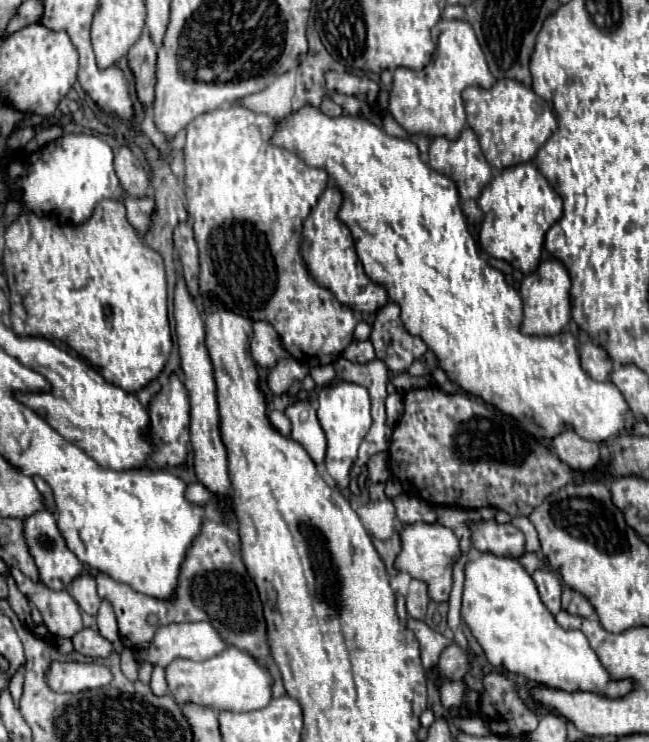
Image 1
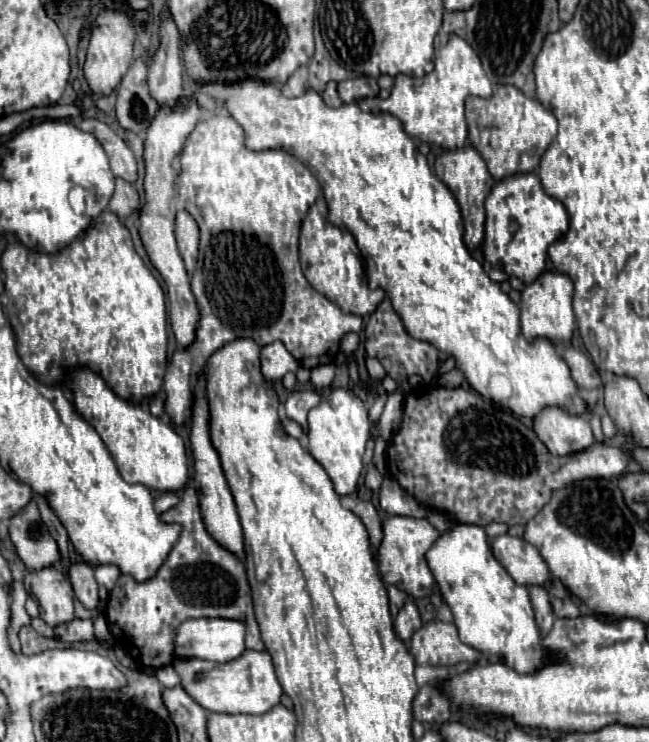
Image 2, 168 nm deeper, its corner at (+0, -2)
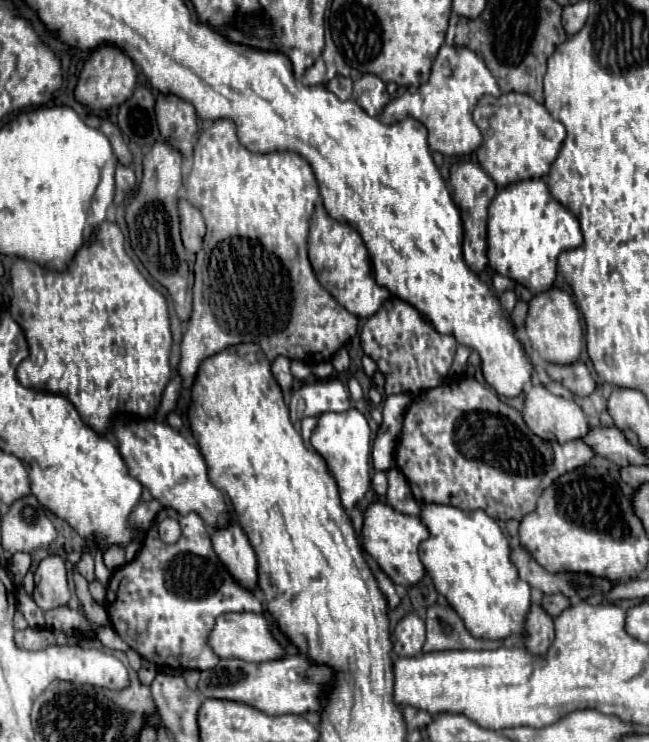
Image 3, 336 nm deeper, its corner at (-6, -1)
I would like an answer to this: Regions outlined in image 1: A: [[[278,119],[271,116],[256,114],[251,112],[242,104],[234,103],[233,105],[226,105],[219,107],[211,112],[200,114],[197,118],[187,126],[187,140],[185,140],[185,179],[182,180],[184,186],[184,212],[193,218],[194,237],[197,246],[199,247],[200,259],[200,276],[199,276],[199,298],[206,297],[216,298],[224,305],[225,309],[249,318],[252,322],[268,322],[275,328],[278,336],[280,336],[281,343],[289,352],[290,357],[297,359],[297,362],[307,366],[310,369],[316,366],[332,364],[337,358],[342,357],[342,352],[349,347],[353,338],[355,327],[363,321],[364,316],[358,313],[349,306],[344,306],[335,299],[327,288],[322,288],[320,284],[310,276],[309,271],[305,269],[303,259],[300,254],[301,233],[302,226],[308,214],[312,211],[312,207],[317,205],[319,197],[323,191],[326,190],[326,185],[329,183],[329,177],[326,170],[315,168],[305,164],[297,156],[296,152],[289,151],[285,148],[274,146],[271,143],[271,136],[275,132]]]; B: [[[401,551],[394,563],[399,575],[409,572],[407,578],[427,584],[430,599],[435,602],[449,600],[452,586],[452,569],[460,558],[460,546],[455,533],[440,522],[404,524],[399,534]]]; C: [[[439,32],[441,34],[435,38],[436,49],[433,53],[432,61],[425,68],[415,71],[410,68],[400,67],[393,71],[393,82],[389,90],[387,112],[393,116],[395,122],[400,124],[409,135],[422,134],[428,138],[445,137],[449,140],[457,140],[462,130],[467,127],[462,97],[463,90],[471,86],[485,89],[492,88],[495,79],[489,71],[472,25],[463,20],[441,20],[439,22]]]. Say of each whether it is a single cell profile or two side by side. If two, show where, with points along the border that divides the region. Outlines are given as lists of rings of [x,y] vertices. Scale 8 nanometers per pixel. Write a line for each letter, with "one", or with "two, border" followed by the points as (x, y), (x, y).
A: one
B: one
C: one

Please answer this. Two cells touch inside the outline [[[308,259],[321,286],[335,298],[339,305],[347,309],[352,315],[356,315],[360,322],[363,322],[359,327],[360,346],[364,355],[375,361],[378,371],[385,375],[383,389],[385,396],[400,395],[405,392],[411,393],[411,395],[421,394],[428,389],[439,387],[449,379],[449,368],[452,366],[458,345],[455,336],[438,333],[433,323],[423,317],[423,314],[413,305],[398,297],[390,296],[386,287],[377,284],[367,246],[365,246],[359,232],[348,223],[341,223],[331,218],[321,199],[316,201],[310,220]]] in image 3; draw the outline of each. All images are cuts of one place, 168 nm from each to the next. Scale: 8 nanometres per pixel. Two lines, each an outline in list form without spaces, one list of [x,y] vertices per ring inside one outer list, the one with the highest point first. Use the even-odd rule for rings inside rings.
[[[321,199],[316,201],[310,220],[308,259],[321,286],[360,322],[371,317],[390,297],[389,290],[376,282],[367,246],[359,232],[348,223],[331,218]]]
[[[388,297],[380,309],[361,323],[359,332],[364,355],[375,361],[378,371],[385,375],[385,396],[405,392],[411,395],[421,394],[439,387],[449,379],[449,368],[452,366],[458,341],[453,334],[438,333],[431,321],[403,299]]]

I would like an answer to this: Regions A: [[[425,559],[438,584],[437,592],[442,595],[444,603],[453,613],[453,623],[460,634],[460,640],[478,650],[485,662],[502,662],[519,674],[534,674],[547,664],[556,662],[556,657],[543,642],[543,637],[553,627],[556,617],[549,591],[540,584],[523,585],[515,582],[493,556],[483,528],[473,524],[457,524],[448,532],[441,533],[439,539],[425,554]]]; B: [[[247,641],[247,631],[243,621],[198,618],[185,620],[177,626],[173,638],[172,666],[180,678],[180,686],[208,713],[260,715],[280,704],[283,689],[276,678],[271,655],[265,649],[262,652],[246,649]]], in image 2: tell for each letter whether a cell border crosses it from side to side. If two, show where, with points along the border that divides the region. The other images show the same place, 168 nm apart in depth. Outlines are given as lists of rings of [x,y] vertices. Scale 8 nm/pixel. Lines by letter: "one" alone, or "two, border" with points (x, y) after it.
A: two, border (528, 585), (530, 604), (536, 625), (542, 637)
B: two, border (246, 649), (236, 657), (224, 662), (208, 661), (198, 657), (174, 657)

